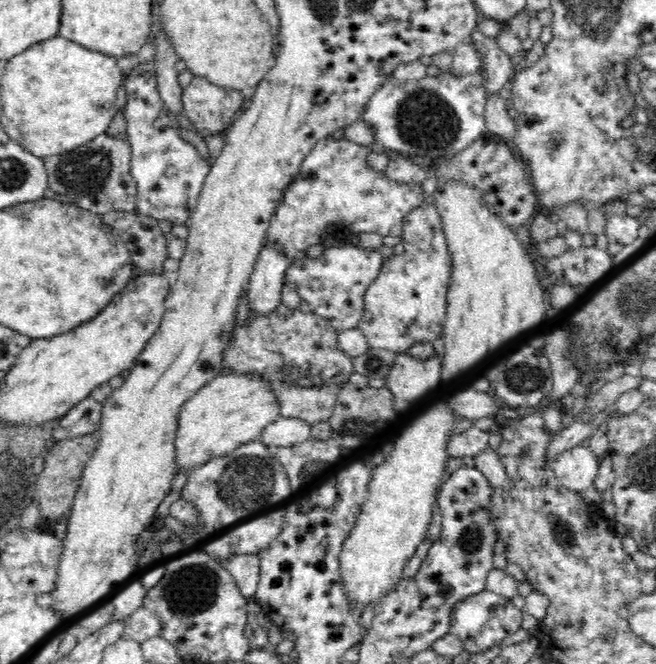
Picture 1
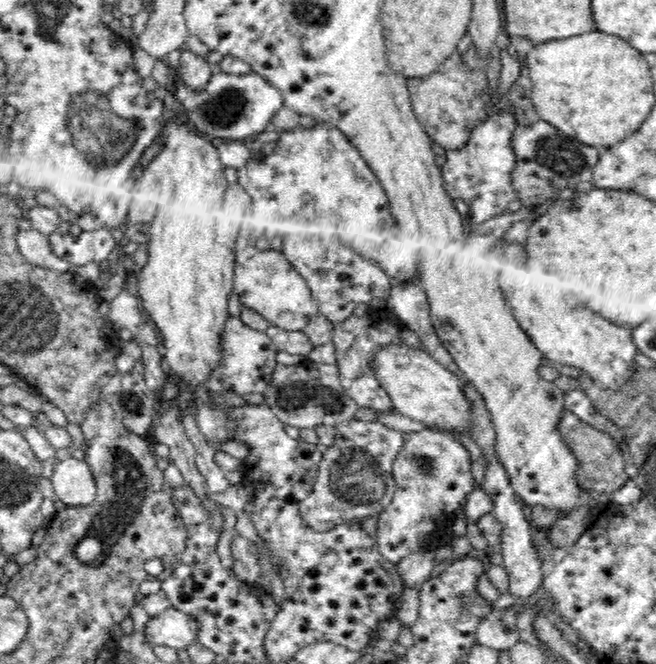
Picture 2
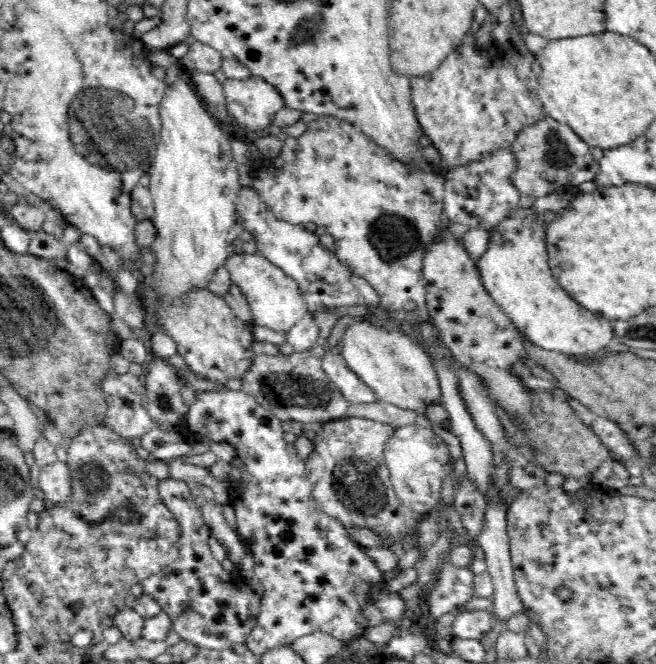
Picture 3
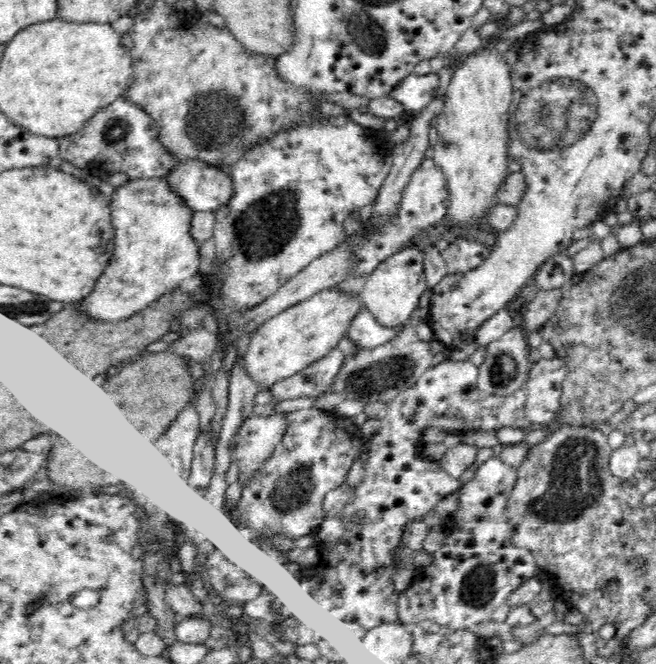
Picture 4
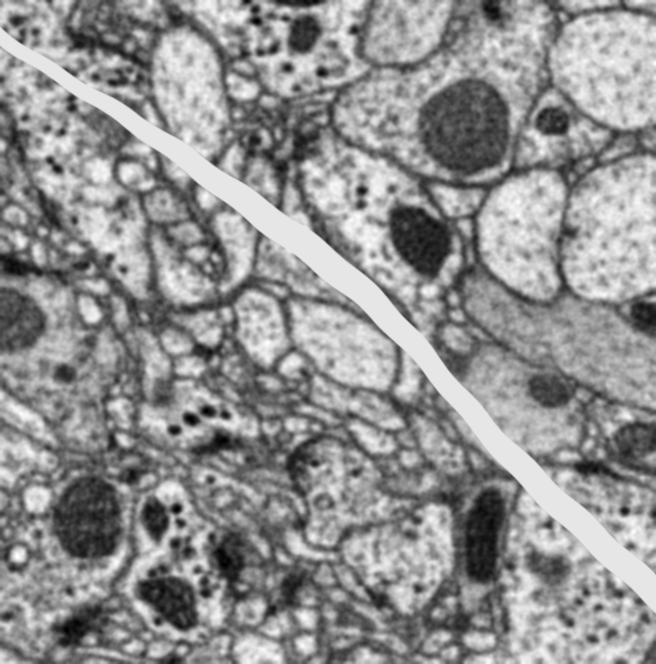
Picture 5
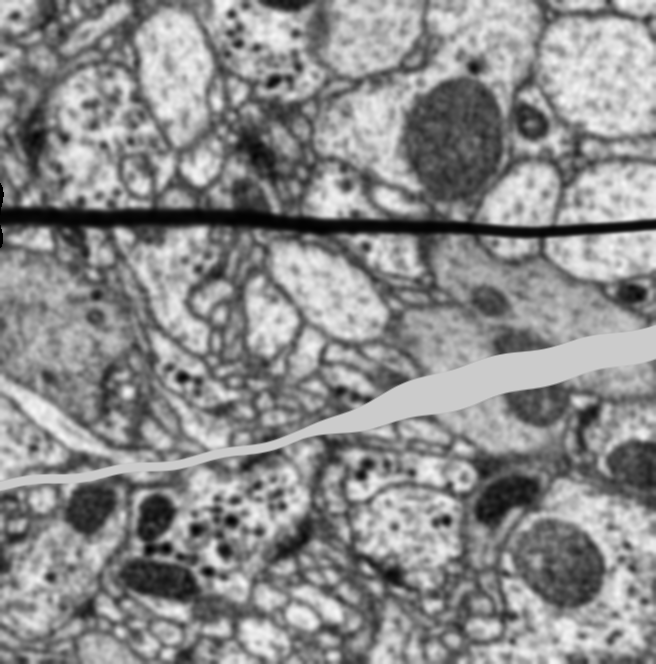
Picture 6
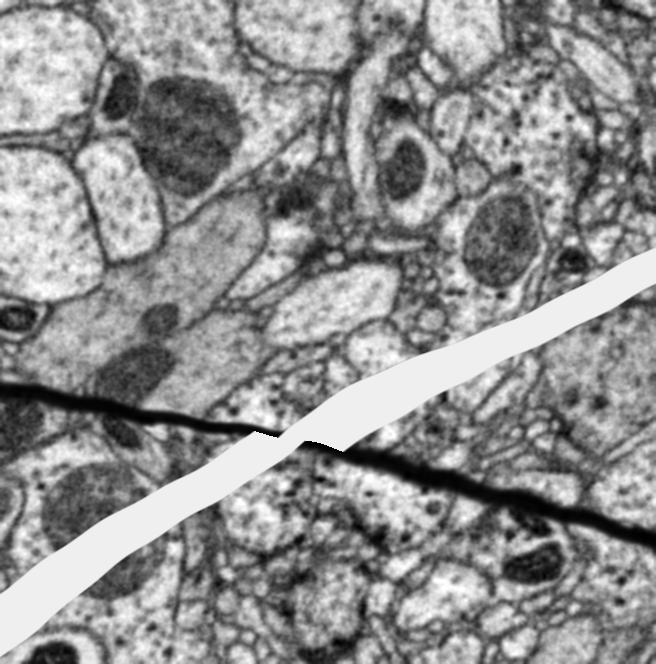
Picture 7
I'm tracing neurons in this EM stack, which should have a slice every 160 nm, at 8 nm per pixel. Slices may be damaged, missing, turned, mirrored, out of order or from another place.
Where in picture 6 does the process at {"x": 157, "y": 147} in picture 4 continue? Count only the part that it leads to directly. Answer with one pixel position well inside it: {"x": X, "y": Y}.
{"x": 536, "y": 131}

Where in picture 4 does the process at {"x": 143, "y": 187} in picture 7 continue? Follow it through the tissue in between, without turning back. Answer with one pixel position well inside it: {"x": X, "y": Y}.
{"x": 153, "y": 254}

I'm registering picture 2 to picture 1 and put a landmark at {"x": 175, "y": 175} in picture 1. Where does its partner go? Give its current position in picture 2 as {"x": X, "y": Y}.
{"x": 474, "y": 168}

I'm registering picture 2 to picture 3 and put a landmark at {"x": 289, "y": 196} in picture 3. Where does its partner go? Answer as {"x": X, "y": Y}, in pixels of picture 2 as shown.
{"x": 280, "y": 194}

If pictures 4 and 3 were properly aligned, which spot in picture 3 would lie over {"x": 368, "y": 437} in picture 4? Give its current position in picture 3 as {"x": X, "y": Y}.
{"x": 295, "y": 447}

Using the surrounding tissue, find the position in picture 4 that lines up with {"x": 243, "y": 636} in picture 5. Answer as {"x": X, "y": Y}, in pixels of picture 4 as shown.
{"x": 411, "y": 616}

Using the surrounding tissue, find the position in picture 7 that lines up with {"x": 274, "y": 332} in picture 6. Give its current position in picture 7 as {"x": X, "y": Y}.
{"x": 368, "y": 351}

